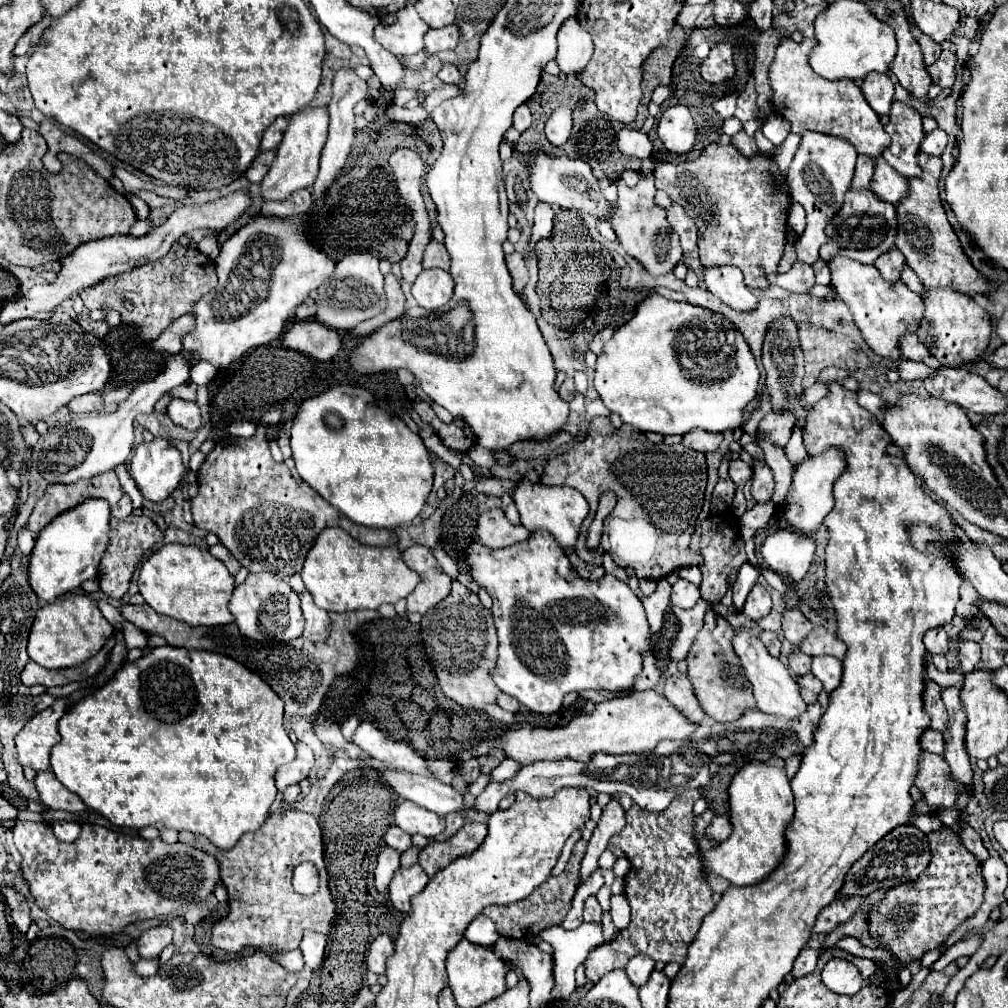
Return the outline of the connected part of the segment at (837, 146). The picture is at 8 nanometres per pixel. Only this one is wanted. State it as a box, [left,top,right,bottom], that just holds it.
[787,131,857,265]

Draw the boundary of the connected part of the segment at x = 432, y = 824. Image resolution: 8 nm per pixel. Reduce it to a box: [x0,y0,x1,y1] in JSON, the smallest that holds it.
[395,801,445,839]

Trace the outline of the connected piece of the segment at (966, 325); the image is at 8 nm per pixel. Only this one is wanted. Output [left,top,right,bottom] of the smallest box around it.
[917,289,991,369]

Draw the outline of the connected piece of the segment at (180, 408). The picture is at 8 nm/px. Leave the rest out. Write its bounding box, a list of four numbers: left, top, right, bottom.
[167,399,201,431]

